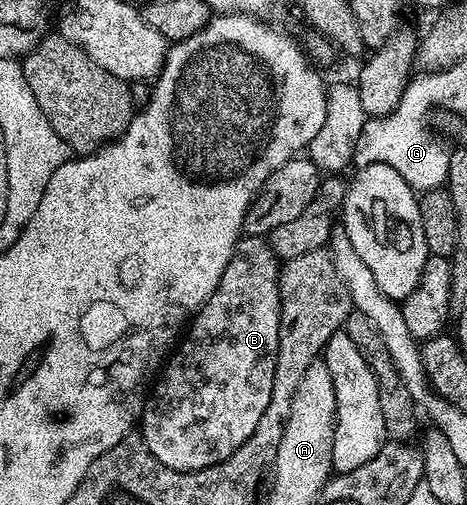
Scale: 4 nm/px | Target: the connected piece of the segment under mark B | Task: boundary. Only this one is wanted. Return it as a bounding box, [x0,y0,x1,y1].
[141,236,281,473]

